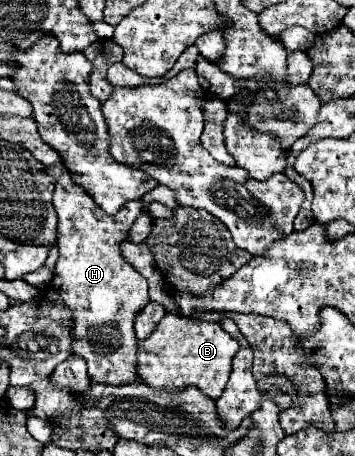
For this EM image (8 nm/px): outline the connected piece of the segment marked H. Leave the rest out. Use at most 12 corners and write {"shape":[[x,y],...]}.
{"shape":[[62,168],[46,298],[74,316],[92,384],[136,382],[148,282],[120,256],[140,202],[108,216]]}

